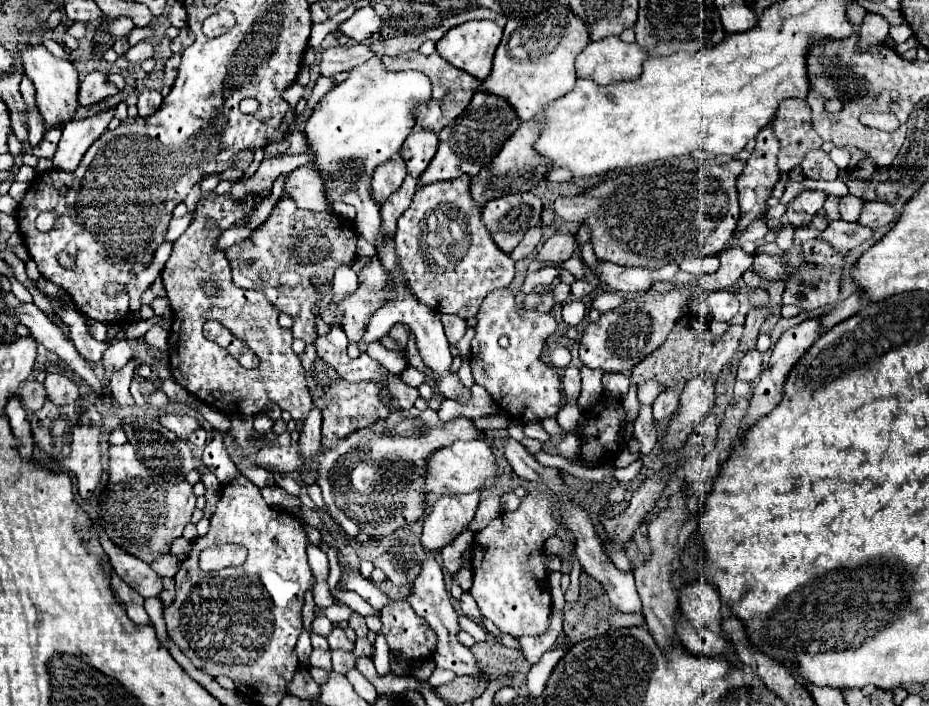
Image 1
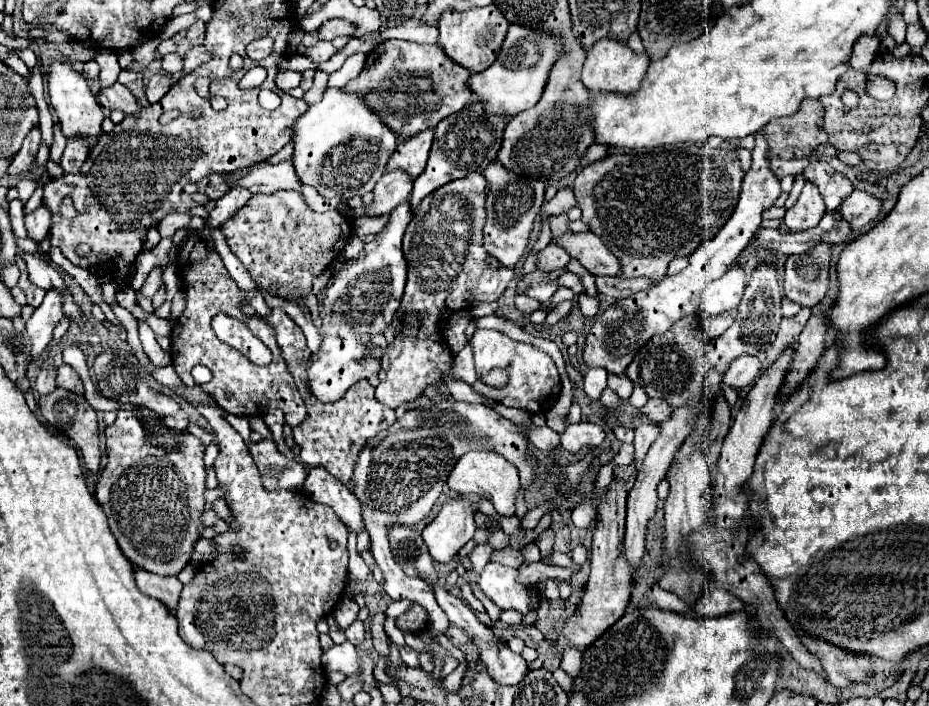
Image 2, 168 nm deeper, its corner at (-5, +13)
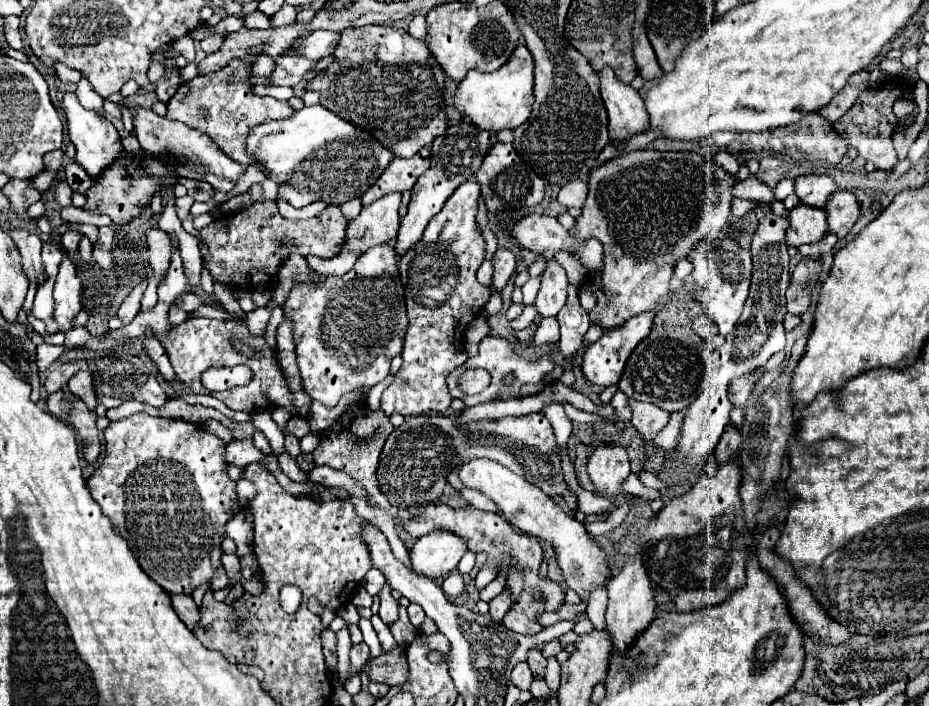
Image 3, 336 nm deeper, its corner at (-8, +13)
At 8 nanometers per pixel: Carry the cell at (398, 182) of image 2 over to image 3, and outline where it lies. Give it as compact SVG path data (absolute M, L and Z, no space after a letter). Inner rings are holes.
M390 193L370 205L364 205L360 217L348 223L344 249L364 253L374 245L394 239L400 227L400 201L402 193Z

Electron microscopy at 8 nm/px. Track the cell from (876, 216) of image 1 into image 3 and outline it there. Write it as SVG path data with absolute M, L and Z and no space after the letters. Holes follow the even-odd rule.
M836 191L826 205L828 215L828 231L836 233L838 239L844 239L846 233L860 217L860 205L850 191Z

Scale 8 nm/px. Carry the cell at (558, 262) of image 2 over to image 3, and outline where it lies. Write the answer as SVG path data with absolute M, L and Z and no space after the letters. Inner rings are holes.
M550 259L546 265L546 271L542 273L542 285L538 291L538 297L534 305L538 307L538 313L542 317L556 317L556 313L562 309L566 303L566 289L568 289L568 275L564 267L556 261Z

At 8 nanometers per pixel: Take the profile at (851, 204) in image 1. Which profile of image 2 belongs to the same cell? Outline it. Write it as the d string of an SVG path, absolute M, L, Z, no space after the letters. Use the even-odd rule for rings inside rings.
M811 161L805 167L803 177L805 181L813 183L819 189L829 211L835 211L839 203L845 199L845 195L851 193L853 189L851 181L847 181L847 177L837 173L827 161Z

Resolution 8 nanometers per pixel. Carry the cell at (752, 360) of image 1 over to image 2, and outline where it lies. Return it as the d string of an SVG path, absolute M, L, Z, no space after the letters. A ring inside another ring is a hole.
M741 357L735 363L731 363L729 371L723 377L723 383L735 389L743 389L751 385L761 373L761 361L757 357Z

